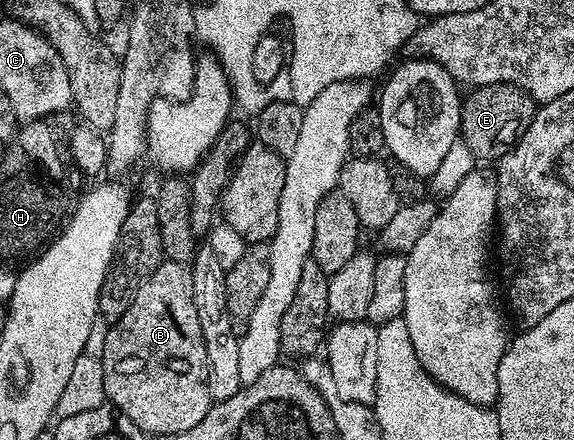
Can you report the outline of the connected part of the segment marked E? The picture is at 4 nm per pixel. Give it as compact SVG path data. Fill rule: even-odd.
M492 83L473 87L470 95L464 96L461 105L460 138L469 146L473 155L481 159L500 160L509 148L516 145L521 135L531 125L538 104L521 87L513 83Z

